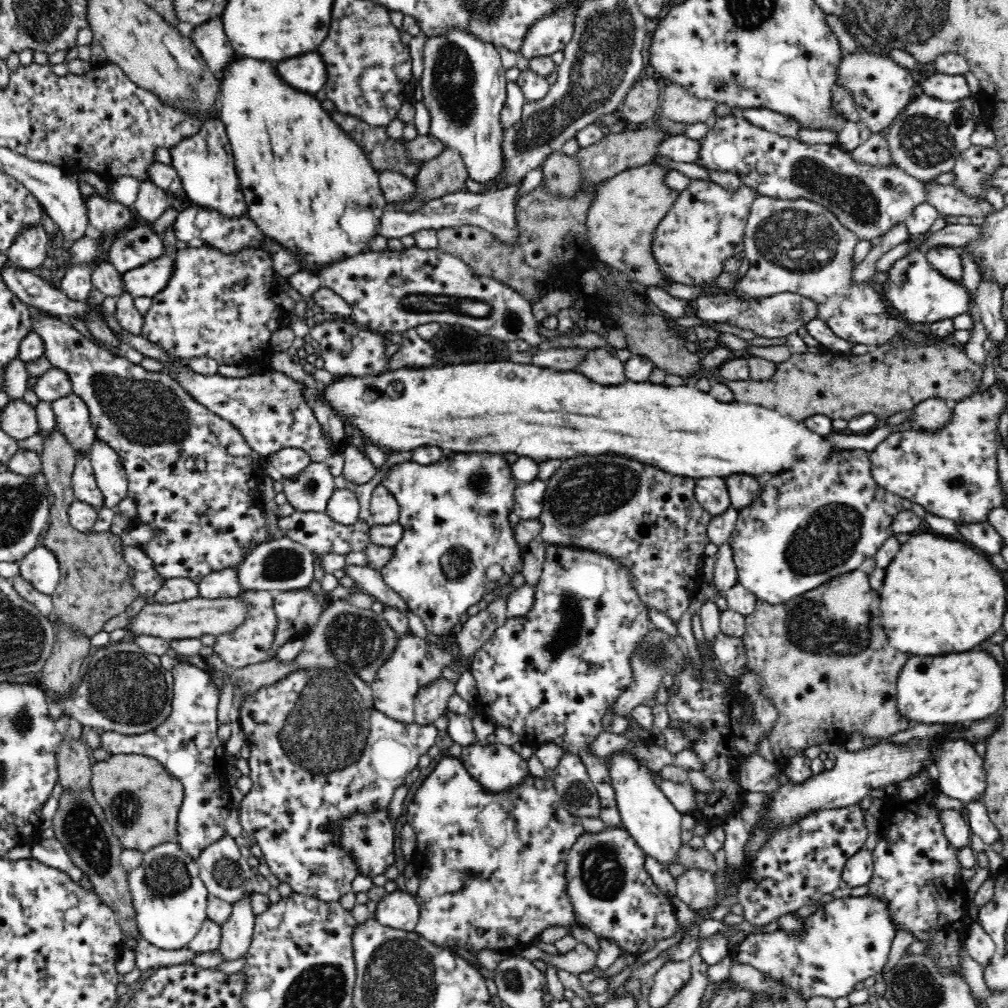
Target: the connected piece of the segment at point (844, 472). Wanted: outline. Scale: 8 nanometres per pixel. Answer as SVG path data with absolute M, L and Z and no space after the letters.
M844 450L842 452L836 452L836 460L828 458L828 460L822 460L822 462L818 460L796 460L796 464L792 468L780 472L780 476L762 476L758 480L760 485L762 485L762 490L751 505L739 510L735 530L728 537L727 543L730 545L733 561L737 568L738 585L744 586L758 600L773 605L782 604L795 597L800 597L806 592L814 590L814 588L825 586L833 578L836 578L836 576L858 569L866 558L874 556L876 550L880 550L880 546L886 542L886 538L892 536L892 530L888 528L888 524L891 526L895 517L904 509L902 507L903 499L900 496L881 488L873 480L871 476L870 456L866 450Z

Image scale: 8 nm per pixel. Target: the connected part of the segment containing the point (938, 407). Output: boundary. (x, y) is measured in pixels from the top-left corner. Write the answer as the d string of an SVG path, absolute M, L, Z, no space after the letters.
M927 398L913 408L909 422L913 422L912 429L931 432L944 428L952 420L953 405L943 398Z

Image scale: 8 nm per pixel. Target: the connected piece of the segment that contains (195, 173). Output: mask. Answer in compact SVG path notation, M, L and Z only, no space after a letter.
M218 117L204 122L196 134L180 140L169 151L171 164L177 170L185 196L192 204L212 208L228 218L248 215L248 207L236 172L235 158L226 127Z

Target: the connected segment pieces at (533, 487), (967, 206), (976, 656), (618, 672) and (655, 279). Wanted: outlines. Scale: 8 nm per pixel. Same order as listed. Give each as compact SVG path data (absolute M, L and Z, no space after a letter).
M534 480L517 486L514 492L513 512L521 520L539 520L546 494L546 482Z
M925 183L927 202L930 203L942 215L952 216L986 216L992 214L994 209L985 198L985 195L977 200L966 196L954 185L942 185L942 183Z
M984 650L950 656L912 656L896 680L898 714L924 724L967 724L996 714L1004 700L1006 676L998 660Z
M546 544L546 560L539 578L538 584L534 587L536 598L533 607L528 614L519 617L508 617L503 625L500 625L490 635L490 638L473 654L469 664L470 671L474 675L478 689L477 702L480 703L480 710L486 717L490 717L497 727L503 727L512 730L518 737L519 742L526 746L535 747L546 742L557 744L565 753L571 752L577 754L587 768L590 780L594 783L598 796L600 798L600 818L607 826L622 827L623 823L618 812L616 804L616 791L612 787L612 777L608 775L606 764L602 764L592 752L586 749L588 744L592 744L602 732L602 718L608 708L617 700L617 698L628 688L632 682L633 674L631 663L629 662L636 648L643 643L646 633L654 627L648 618L648 608L642 602L636 586L632 585L631 570L625 568L625 564L619 564L619 560L602 556L599 552L587 550L587 548L572 548L571 546L560 546L559 544Z
M650 162L638 168L619 172L592 188L594 200L586 214L588 243L602 263L628 276L642 286L656 286L663 289L669 281L668 275L660 269L652 253L652 238L660 220L668 214L679 192L664 183L667 169Z

